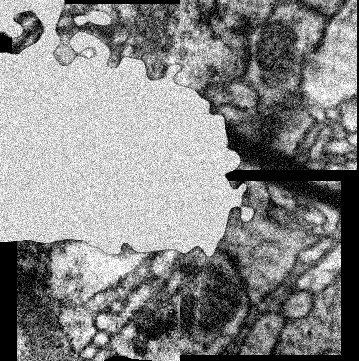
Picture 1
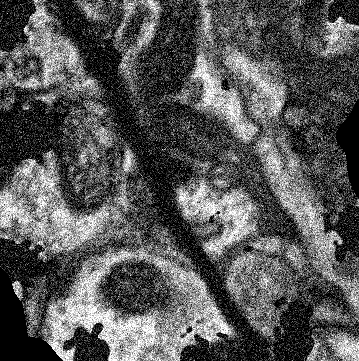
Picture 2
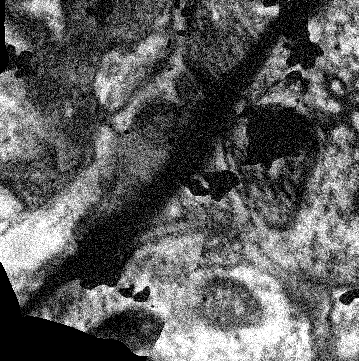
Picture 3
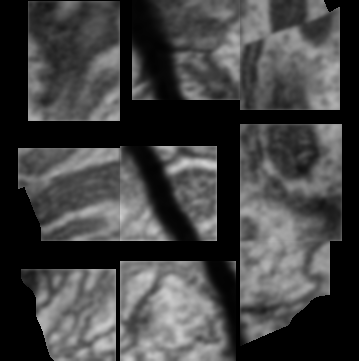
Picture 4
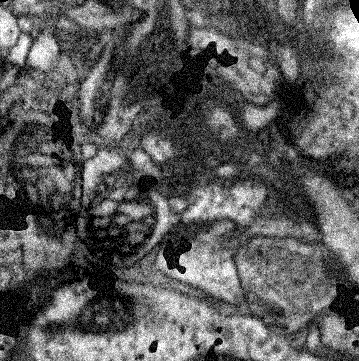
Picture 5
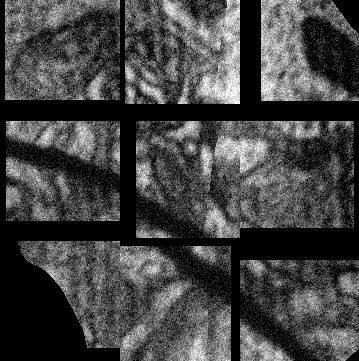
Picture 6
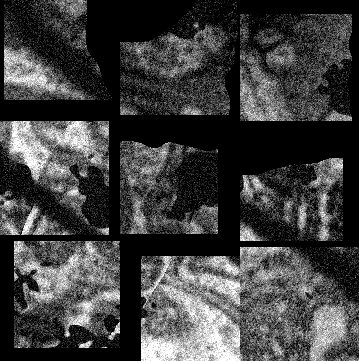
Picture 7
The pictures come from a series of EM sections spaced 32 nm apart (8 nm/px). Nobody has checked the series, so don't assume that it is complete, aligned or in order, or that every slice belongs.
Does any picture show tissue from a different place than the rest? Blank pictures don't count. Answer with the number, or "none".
1

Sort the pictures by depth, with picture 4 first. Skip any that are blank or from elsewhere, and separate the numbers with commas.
4, 7, 2, 3, 5, 6

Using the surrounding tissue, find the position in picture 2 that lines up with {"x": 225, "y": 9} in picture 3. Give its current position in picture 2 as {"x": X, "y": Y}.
{"x": 139, "y": 23}

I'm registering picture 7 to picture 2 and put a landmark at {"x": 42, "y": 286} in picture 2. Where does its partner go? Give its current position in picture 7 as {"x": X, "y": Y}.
{"x": 26, "y": 331}

